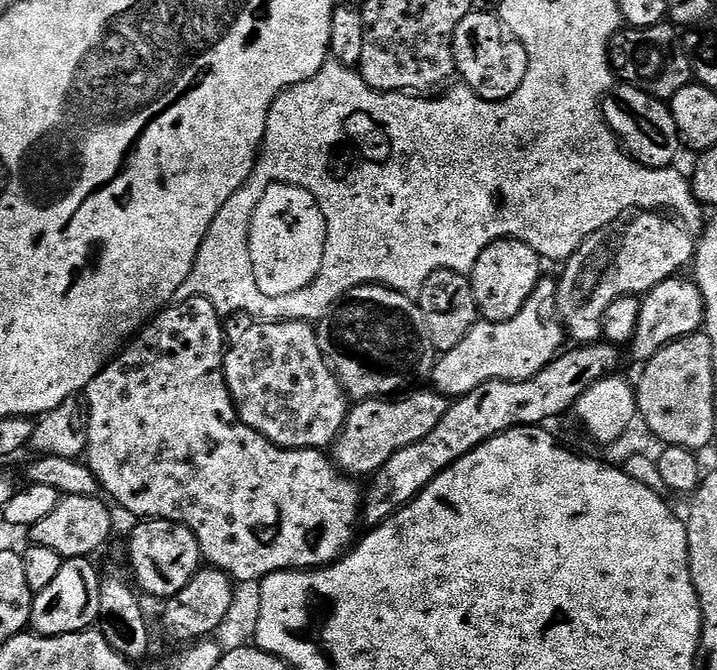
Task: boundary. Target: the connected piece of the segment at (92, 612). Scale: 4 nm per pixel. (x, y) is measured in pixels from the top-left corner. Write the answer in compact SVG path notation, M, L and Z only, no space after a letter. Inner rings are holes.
M88 558L65 560L62 570L46 590L32 597L31 631L37 636L61 636L75 632L87 632L100 618L101 573L96 573L93 561Z

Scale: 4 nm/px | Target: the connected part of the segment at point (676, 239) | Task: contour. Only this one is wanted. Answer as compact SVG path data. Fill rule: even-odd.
M659 211L640 212L623 222L607 224L602 230L590 234L590 238L586 238L586 242L582 242L582 246L578 246L575 254L563 265L564 273L558 276L556 286L556 305L560 311L560 320L564 323L565 333L571 339L573 336L577 345L595 344L601 339L606 309L611 303L618 302L618 298L643 297L654 286L683 273L680 271L695 261L697 237L675 219L672 221L667 218L672 219Z

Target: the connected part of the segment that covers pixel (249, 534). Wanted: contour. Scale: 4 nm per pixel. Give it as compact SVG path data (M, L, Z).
M192 296L189 300L173 303L157 312L136 333L131 343L104 365L103 370L88 383L86 389L90 410L90 434L86 453L88 468L100 483L103 495L113 505L121 504L130 515L136 516L135 518L169 520L175 524L186 525L194 534L194 538L198 538L201 557L211 567L222 570L227 576L232 577L233 581L259 582L275 572L315 570L335 564L353 547L357 539L356 523L361 523L362 520L362 488L356 485L359 483L355 479L341 472L323 451L315 448L280 448L276 444L271 444L262 434L258 434L258 430L250 430L250 426L240 421L232 395L224 381L226 339L224 340L224 328L220 323L220 311L209 300L201 296Z

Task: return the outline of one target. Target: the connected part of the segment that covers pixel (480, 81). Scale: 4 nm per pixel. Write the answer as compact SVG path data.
M474 10L470 14L466 14L466 18L462 18L462 22L458 22L458 30L454 30L452 45L459 79L464 79L461 81L483 100L498 101L510 98L510 94L514 94L514 90L518 90L518 86L522 86L522 78L526 78L528 51L524 49L523 39L516 37L515 40L504 28L507 28L505 21L501 20L495 11Z

